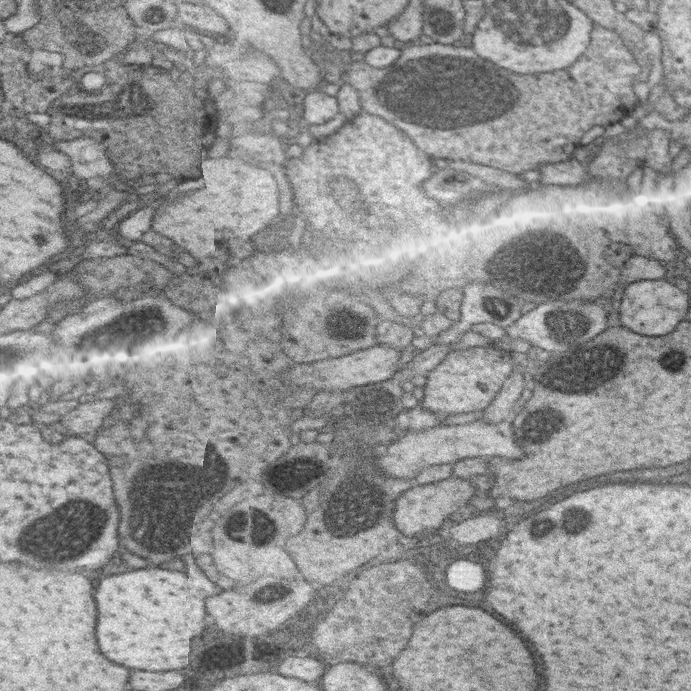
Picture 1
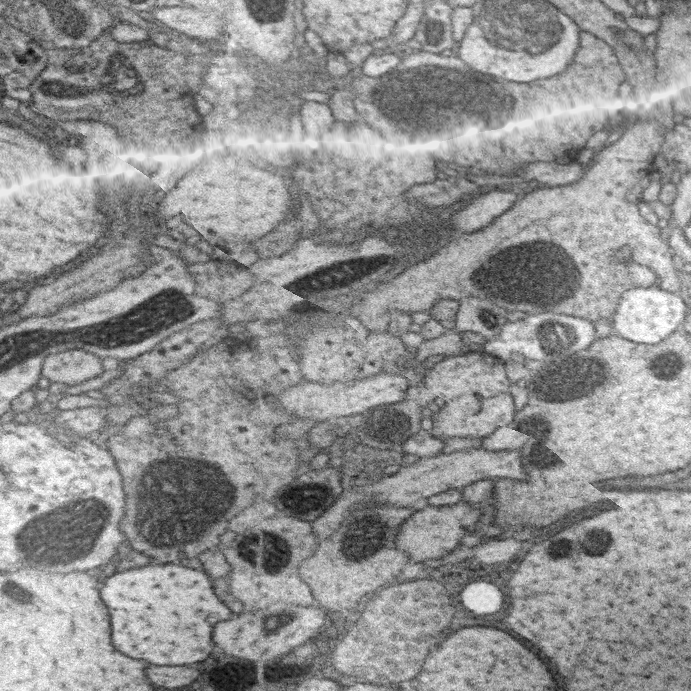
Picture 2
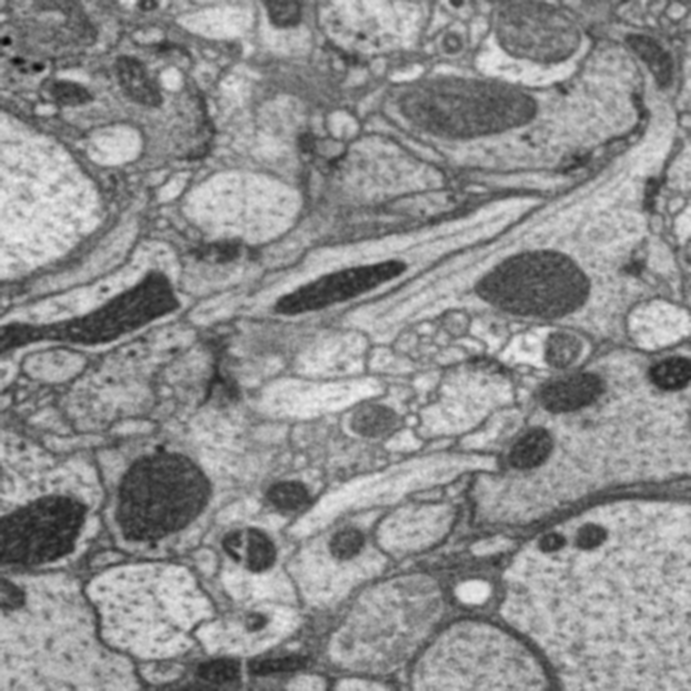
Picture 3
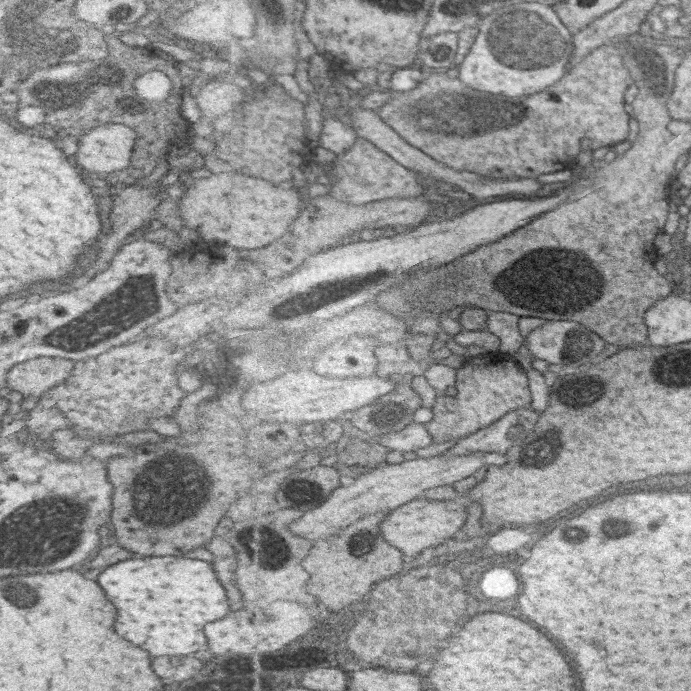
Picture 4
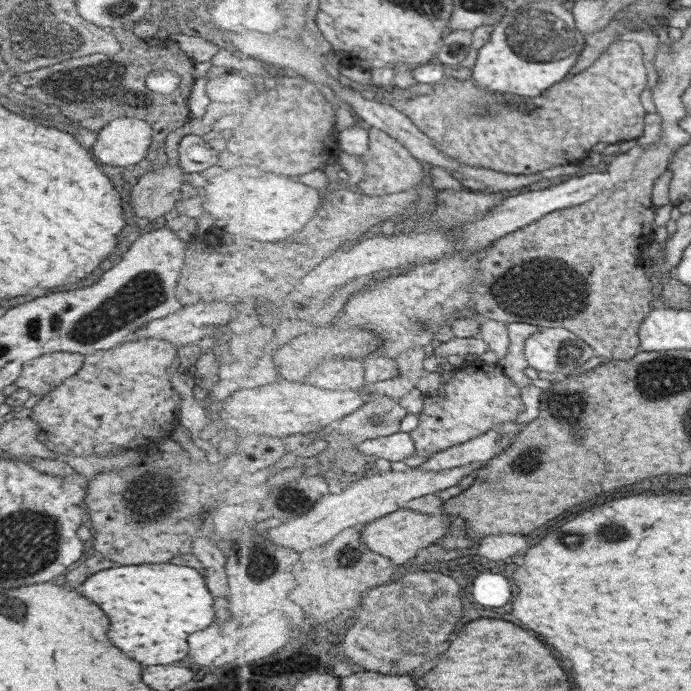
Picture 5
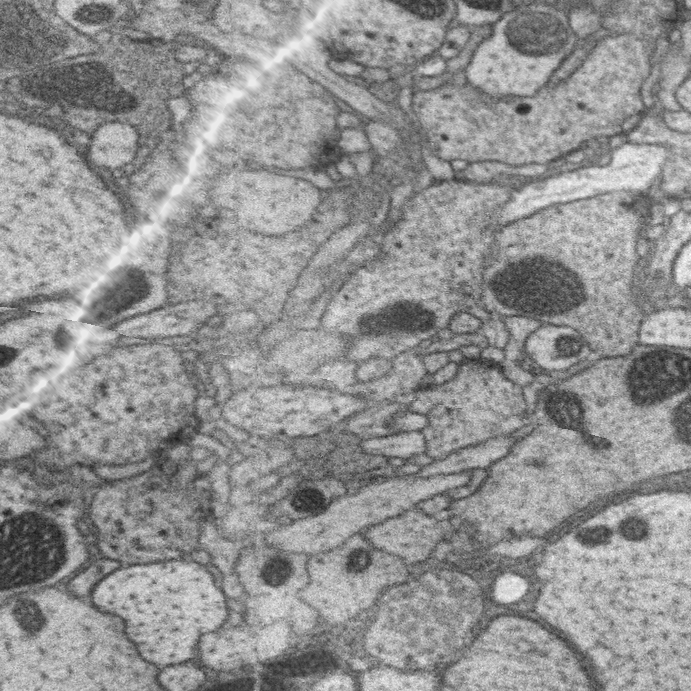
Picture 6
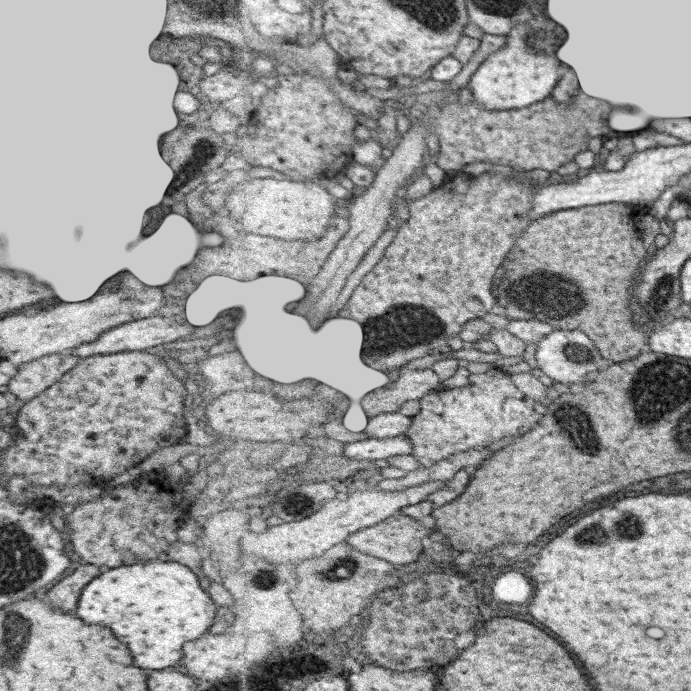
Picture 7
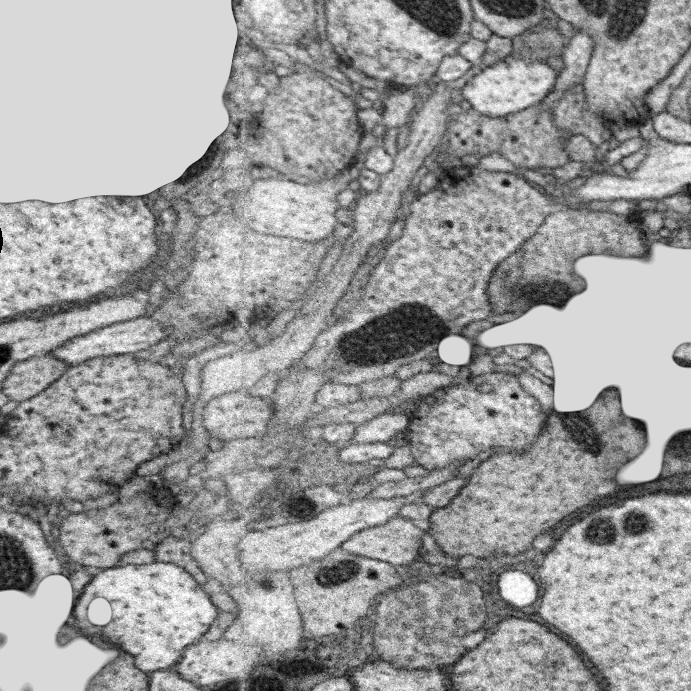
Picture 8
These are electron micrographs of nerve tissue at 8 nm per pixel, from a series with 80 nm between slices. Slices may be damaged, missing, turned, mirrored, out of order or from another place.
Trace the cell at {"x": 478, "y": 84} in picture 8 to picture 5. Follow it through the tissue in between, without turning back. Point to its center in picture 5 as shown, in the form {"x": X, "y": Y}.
{"x": 501, "y": 70}

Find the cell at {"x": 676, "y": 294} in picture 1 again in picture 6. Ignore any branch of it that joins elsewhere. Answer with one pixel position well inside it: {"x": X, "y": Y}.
{"x": 677, "y": 328}

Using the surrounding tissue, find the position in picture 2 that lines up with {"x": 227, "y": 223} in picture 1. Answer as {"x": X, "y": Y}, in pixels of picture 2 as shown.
{"x": 227, "y": 228}

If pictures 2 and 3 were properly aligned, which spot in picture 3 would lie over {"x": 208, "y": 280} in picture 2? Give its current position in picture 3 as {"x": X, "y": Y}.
{"x": 192, "y": 274}

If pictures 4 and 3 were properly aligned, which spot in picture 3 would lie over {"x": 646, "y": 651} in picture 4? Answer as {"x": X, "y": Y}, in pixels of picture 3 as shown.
{"x": 633, "y": 657}

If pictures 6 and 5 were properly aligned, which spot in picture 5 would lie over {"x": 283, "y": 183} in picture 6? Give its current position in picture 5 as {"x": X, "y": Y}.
{"x": 288, "y": 189}

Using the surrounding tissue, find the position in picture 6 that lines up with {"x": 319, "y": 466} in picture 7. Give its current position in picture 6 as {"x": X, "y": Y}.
{"x": 332, "y": 464}

